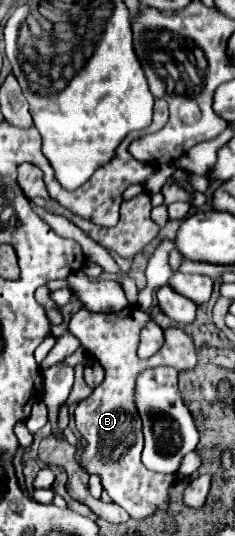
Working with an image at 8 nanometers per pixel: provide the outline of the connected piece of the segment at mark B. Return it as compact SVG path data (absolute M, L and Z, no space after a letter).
M129 305L124 311L112 313L112 317L110 313L90 313L86 309L80 309L76 315L72 315L68 331L106 371L102 385L98 385L90 397L80 401L74 411L76 429L88 441L82 453L82 467L88 473L98 473L102 477L102 487L108 491L114 503L128 511L132 519L144 519L156 507L168 507L168 487L174 483L176 477L154 473L140 461L144 437L140 415L136 413L136 377L144 369L158 365L172 365L178 371L192 369L197 365L197 356L190 335L186 335L182 329L166 329L166 341L162 349L154 357L140 361L136 357L138 333L144 323L150 321L150 315L139 310L136 305Z

